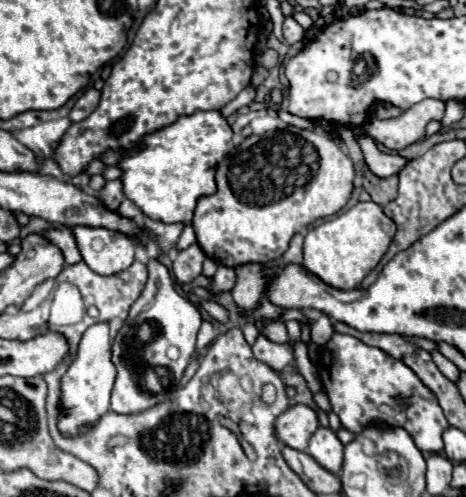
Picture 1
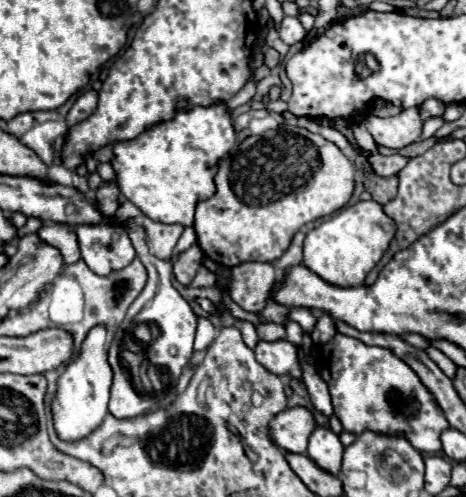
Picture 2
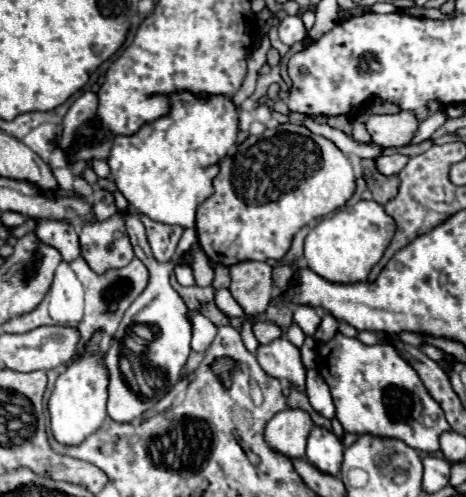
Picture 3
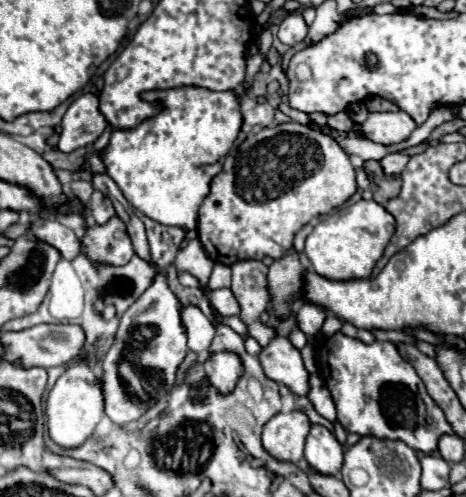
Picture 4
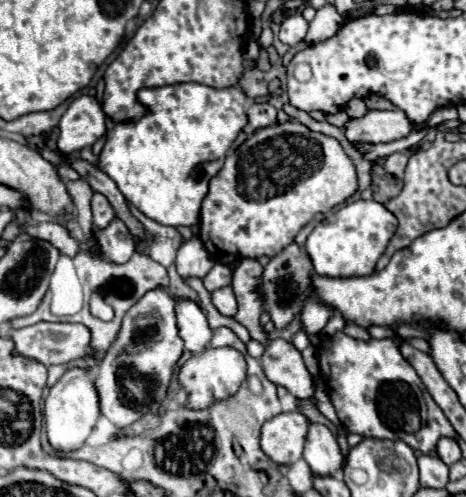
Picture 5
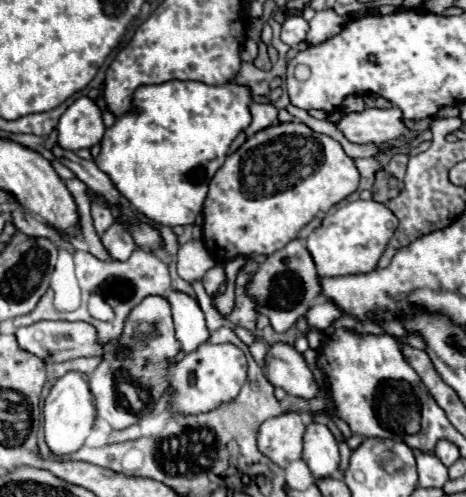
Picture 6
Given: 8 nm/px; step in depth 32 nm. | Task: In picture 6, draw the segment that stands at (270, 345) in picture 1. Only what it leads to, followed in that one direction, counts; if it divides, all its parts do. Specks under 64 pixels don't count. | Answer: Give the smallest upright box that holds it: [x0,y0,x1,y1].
[266,342,320,398]

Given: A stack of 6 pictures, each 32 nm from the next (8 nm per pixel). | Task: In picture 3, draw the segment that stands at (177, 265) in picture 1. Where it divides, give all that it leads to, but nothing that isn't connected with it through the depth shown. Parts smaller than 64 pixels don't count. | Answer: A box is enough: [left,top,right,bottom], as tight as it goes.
[174,266,196,286]

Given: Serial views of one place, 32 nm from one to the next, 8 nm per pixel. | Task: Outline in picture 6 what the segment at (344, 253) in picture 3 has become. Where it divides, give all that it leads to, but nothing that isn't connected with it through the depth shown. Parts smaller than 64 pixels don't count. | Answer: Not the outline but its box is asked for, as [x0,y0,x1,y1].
[306,200,398,278]

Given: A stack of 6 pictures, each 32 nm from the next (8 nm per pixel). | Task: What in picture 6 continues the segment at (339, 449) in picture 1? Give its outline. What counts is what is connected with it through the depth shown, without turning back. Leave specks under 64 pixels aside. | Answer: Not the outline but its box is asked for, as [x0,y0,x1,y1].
[302,422,340,480]

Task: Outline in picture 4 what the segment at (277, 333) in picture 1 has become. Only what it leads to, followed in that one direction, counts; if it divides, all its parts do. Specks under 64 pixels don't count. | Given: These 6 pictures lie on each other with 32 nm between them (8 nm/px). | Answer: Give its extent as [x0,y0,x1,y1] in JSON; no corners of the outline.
[232,260,276,346]

